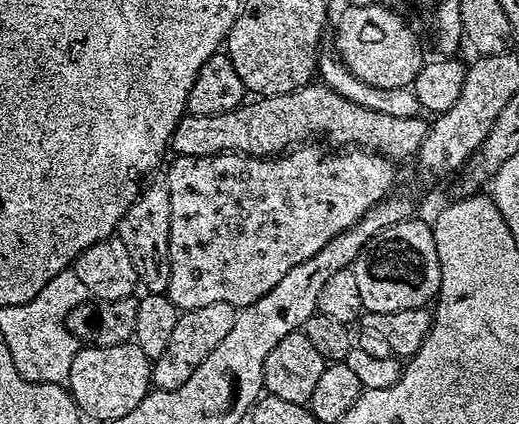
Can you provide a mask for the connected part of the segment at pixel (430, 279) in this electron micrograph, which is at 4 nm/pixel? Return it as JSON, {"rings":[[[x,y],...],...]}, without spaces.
{"rings":[[[410,215],[407,220],[369,238],[351,268],[359,286],[359,296],[363,298],[365,313],[424,309],[441,289],[440,257],[433,227],[428,220],[420,221],[417,215]]]}

